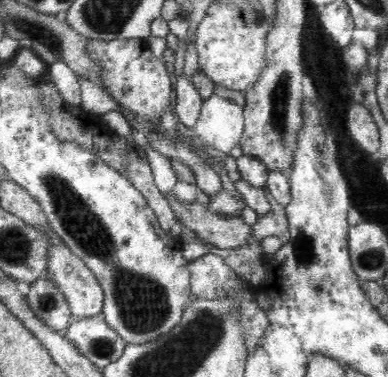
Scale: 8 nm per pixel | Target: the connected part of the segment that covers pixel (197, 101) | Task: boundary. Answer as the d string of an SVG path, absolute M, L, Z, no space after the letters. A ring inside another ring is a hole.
M184 72L176 80L174 90L176 90L176 104L173 111L176 112L180 124L192 129L198 122L204 100L198 95L192 80L184 76Z

